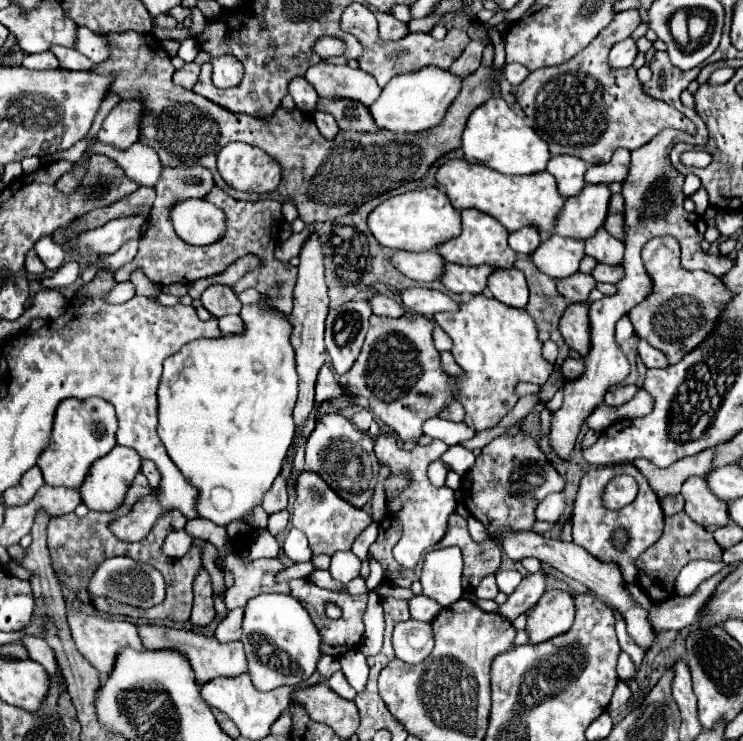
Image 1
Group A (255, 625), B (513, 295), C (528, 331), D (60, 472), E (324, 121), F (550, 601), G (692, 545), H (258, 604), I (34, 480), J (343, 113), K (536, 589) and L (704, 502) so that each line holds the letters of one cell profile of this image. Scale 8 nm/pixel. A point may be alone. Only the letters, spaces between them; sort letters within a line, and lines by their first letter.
A H
B
C
D
E
F
G
I
J
K
L

